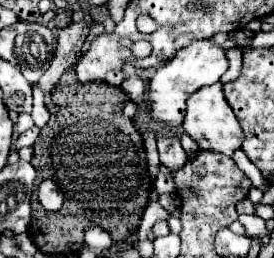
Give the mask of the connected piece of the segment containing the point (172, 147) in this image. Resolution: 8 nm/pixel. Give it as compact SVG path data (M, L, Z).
M165 135L157 141L157 147L159 147L159 155L161 155L161 165L165 165L173 173L183 169L183 165L187 163L187 153L183 151L179 139Z

